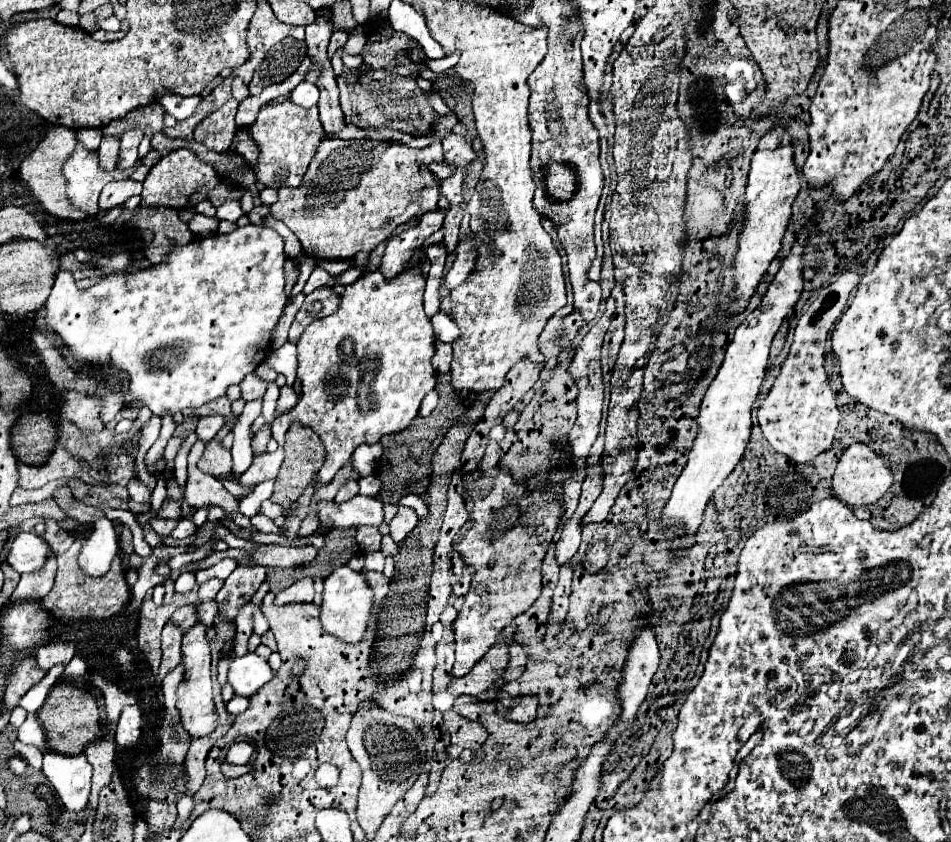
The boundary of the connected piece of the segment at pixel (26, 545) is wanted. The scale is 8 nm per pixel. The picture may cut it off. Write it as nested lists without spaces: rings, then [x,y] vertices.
[[[21,531],[11,541],[11,551],[7,561],[19,573],[35,573],[45,565],[49,553],[51,553],[51,547],[43,537]]]

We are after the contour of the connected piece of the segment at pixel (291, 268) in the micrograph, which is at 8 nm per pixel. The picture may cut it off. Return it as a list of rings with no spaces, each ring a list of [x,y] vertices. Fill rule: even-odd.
[[[287,259],[287,263],[285,263],[285,279],[287,279],[285,293],[287,293],[287,297],[291,297],[291,289],[293,289],[293,285],[297,283],[297,277],[299,277],[299,267],[297,267],[297,263],[291,261],[291,259]]]

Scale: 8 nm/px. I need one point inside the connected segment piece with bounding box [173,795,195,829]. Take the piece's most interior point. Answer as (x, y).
(185, 805)

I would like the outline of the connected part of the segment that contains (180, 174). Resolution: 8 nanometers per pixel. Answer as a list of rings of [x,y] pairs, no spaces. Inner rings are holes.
[[[177,149],[169,155],[161,157],[149,171],[147,179],[143,181],[141,205],[139,207],[195,207],[201,201],[209,199],[209,193],[219,185],[221,177],[217,169],[209,163],[203,163],[195,151],[191,149]]]

